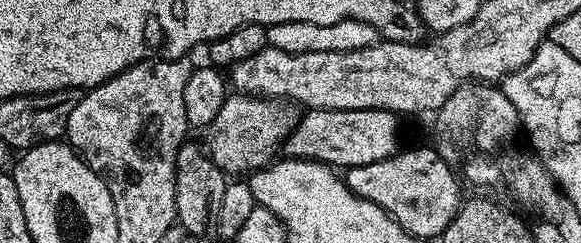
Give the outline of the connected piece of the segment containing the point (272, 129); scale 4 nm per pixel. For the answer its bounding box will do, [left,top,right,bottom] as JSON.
[207,94,298,176]

